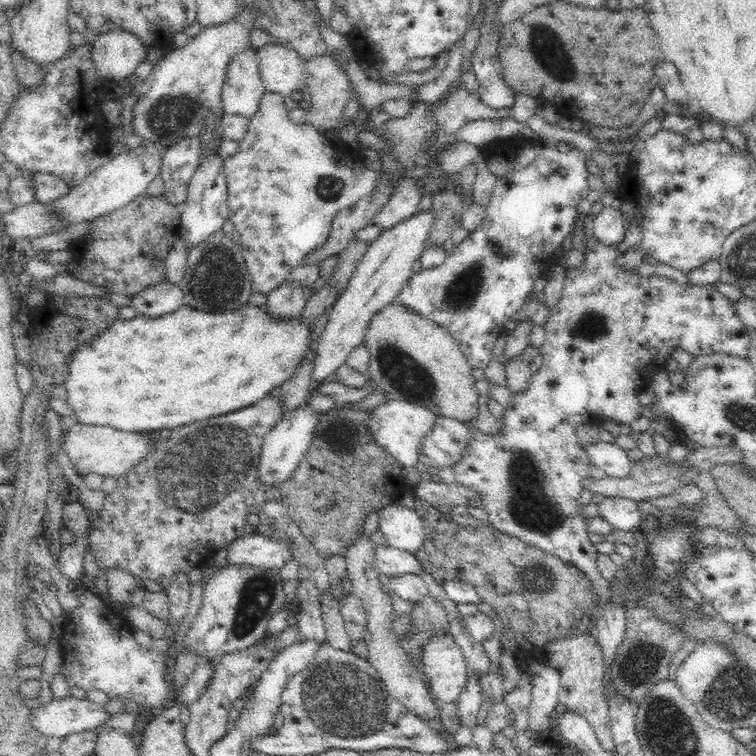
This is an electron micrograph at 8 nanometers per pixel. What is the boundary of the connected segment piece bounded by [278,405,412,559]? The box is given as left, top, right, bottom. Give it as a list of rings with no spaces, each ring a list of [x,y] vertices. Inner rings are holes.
[[[341,405],[337,407],[338,409],[334,407],[329,413],[321,414],[322,420],[316,428],[314,440],[309,446],[310,450],[292,477],[278,487],[282,494],[281,503],[288,508],[291,519],[323,559],[344,555],[357,533],[363,530],[362,524],[368,513],[389,506],[394,496],[402,496],[412,490],[412,486],[406,484],[402,474],[403,467],[390,454],[380,449],[367,428],[370,411],[351,410],[344,407],[339,409]]]

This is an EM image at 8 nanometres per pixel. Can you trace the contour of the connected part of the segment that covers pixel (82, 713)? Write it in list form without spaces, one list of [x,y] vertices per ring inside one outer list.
[[[53,697],[52,702],[37,708],[31,708],[30,727],[38,731],[46,738],[61,738],[79,733],[83,730],[90,730],[98,727],[109,718],[106,712],[98,704],[86,699],[76,699],[74,697],[58,698]]]

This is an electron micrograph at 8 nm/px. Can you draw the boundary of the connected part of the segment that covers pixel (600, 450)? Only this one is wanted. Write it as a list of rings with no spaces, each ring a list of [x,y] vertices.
[[[616,443],[590,444],[586,446],[586,453],[592,465],[604,470],[611,478],[624,478],[630,476],[633,462],[620,446]]]

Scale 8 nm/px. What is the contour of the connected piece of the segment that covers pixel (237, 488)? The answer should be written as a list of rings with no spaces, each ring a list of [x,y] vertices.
[[[271,393],[264,396],[240,410],[229,412],[225,415],[208,417],[206,420],[198,420],[196,423],[186,424],[179,428],[164,429],[158,431],[146,432],[148,437],[152,437],[156,441],[156,448],[154,452],[146,458],[146,462],[138,464],[132,471],[128,472],[122,477],[117,478],[116,490],[106,496],[104,505],[97,513],[88,513],[91,519],[91,531],[89,535],[89,542],[92,552],[96,555],[96,563],[100,569],[114,569],[126,570],[130,575],[138,578],[139,580],[154,580],[167,589],[178,574],[188,574],[194,569],[203,569],[205,566],[210,565],[215,553],[224,548],[224,546],[236,540],[239,536],[246,535],[244,525],[247,523],[246,517],[249,514],[257,514],[264,507],[264,504],[269,499],[269,489],[262,480],[258,477],[258,468],[260,468],[260,456],[262,456],[262,446],[268,432],[275,428],[276,424],[280,422],[284,416],[283,406],[281,405],[281,396],[275,397]]]

